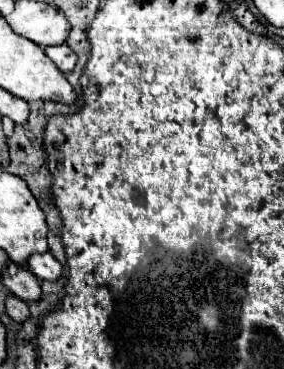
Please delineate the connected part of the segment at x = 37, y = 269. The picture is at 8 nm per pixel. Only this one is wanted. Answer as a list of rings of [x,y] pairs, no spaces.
[[[47,251],[47,253],[35,253],[27,261],[29,269],[43,281],[57,281],[63,273],[61,263]]]

